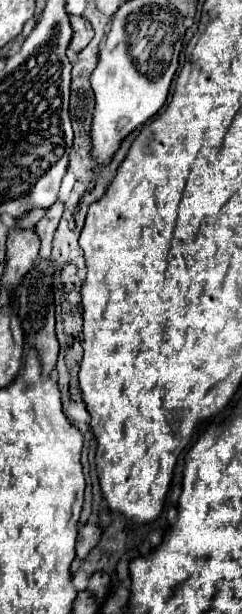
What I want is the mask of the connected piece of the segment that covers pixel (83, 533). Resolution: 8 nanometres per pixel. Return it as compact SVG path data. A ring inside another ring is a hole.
M86 522L84 526L80 526L78 530L78 542L76 542L76 556L80 560L86 558L86 554L98 544L102 534L102 528L98 522Z

